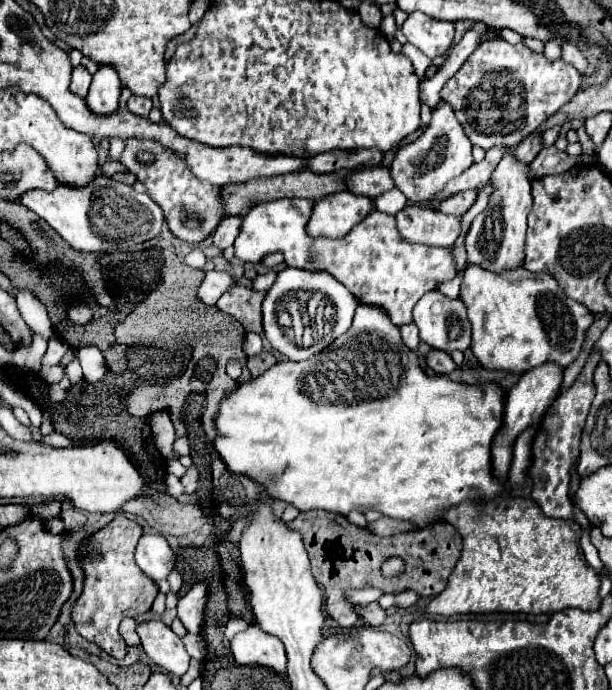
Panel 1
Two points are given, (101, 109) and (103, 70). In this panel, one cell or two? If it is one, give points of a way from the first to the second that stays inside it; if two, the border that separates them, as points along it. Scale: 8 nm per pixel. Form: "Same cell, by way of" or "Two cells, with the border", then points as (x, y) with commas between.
Same cell, by way of (108, 108)

